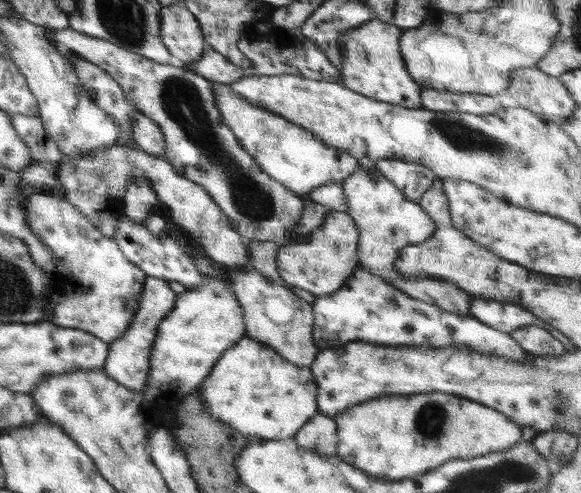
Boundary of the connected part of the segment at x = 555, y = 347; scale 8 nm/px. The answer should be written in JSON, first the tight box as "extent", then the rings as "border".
{"extent":[512,325,564,356],"border":[[[528,325],[512,331],[512,338],[522,346],[525,352],[536,356],[560,356],[564,353],[564,345],[546,329]]]}

